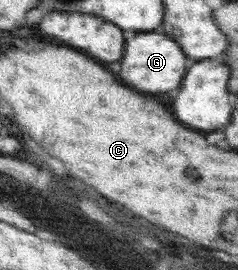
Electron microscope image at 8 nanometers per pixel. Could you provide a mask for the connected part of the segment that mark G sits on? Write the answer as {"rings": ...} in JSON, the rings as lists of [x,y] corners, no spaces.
{"rings":[[[136,32],[128,35],[124,55],[117,62],[117,75],[129,87],[137,87],[137,91],[164,95],[182,85],[190,62],[183,48],[172,37],[154,32]]]}

